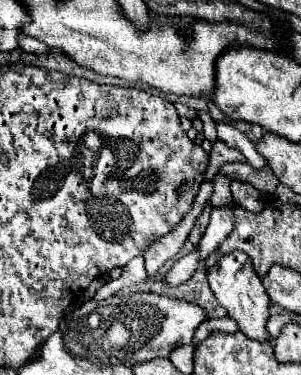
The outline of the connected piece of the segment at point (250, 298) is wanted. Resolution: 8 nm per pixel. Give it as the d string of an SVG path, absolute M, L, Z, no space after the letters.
M234 251L234 255L226 255L218 261L218 267L212 267L208 271L208 283L212 293L216 295L218 303L226 309L228 317L232 317L240 331L248 335L250 339L256 339L260 343L270 343L272 337L266 329L266 323L270 319L270 297L266 293L266 287L254 275L254 267L250 267L250 259L246 259L244 253Z

